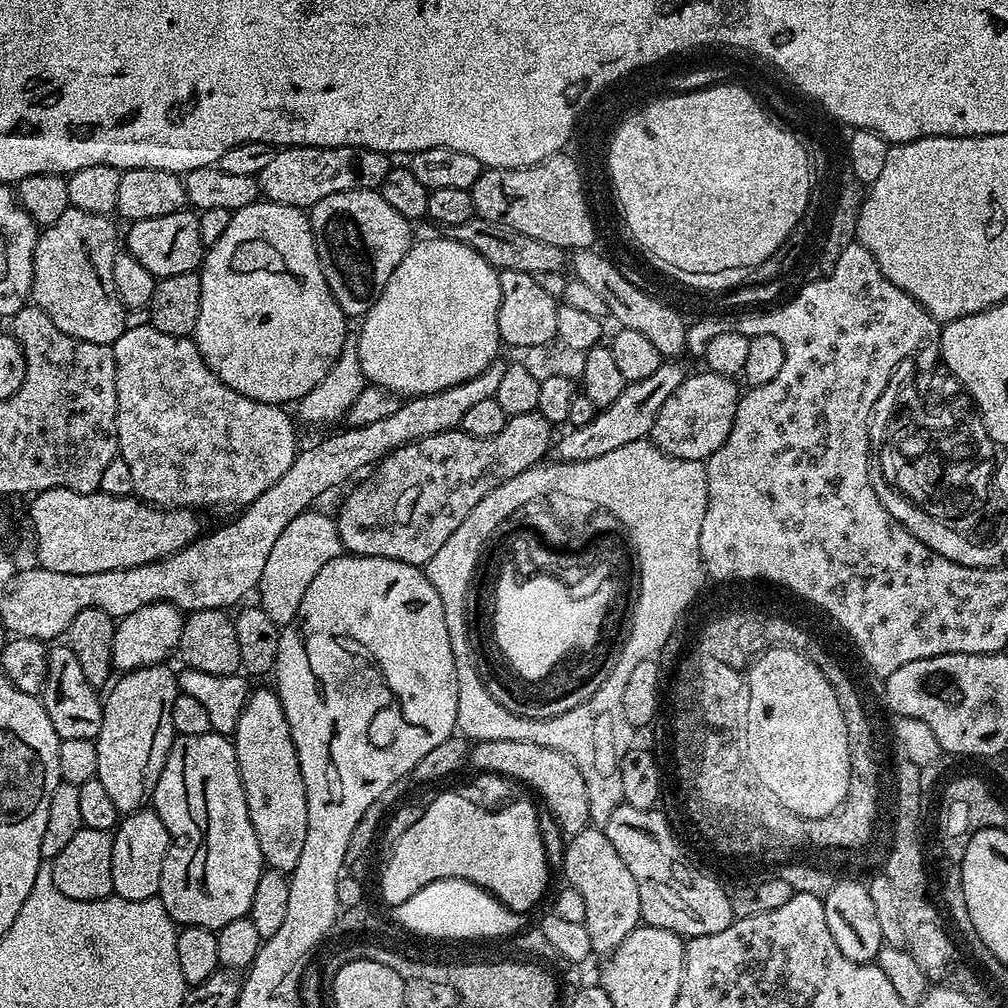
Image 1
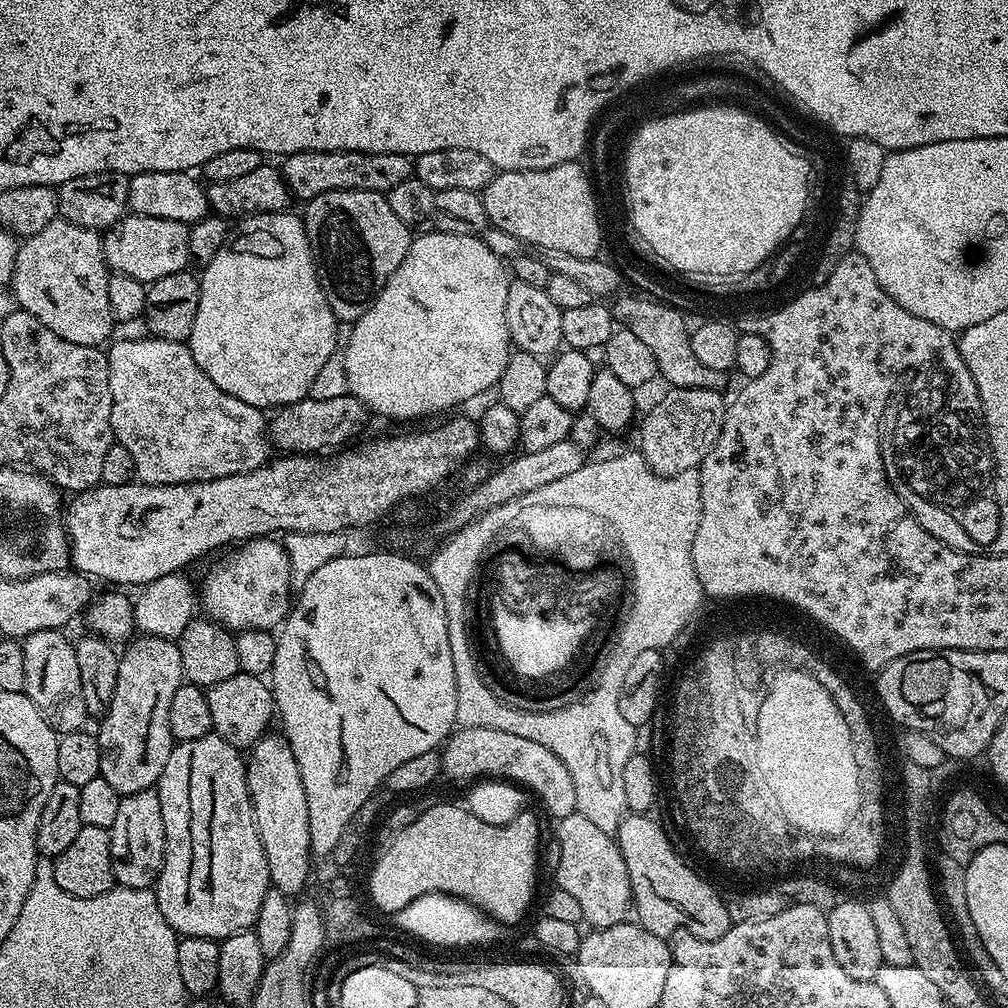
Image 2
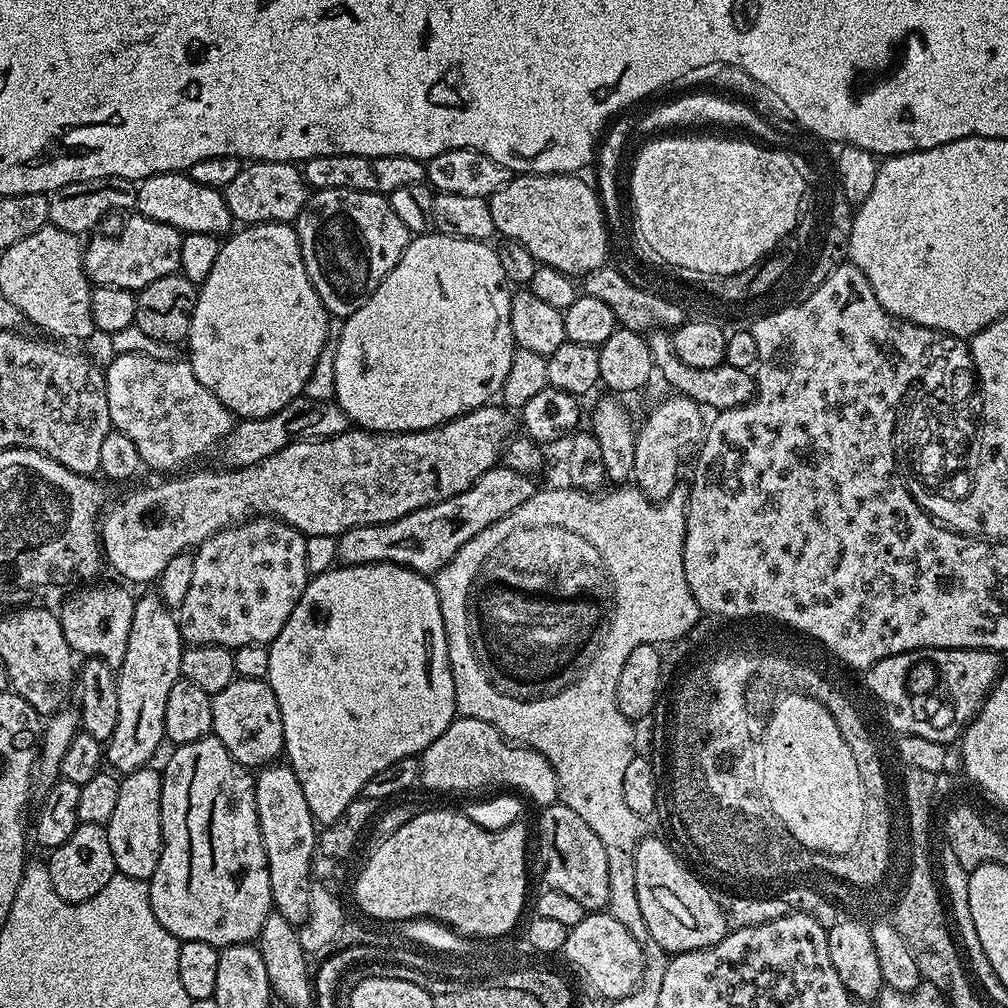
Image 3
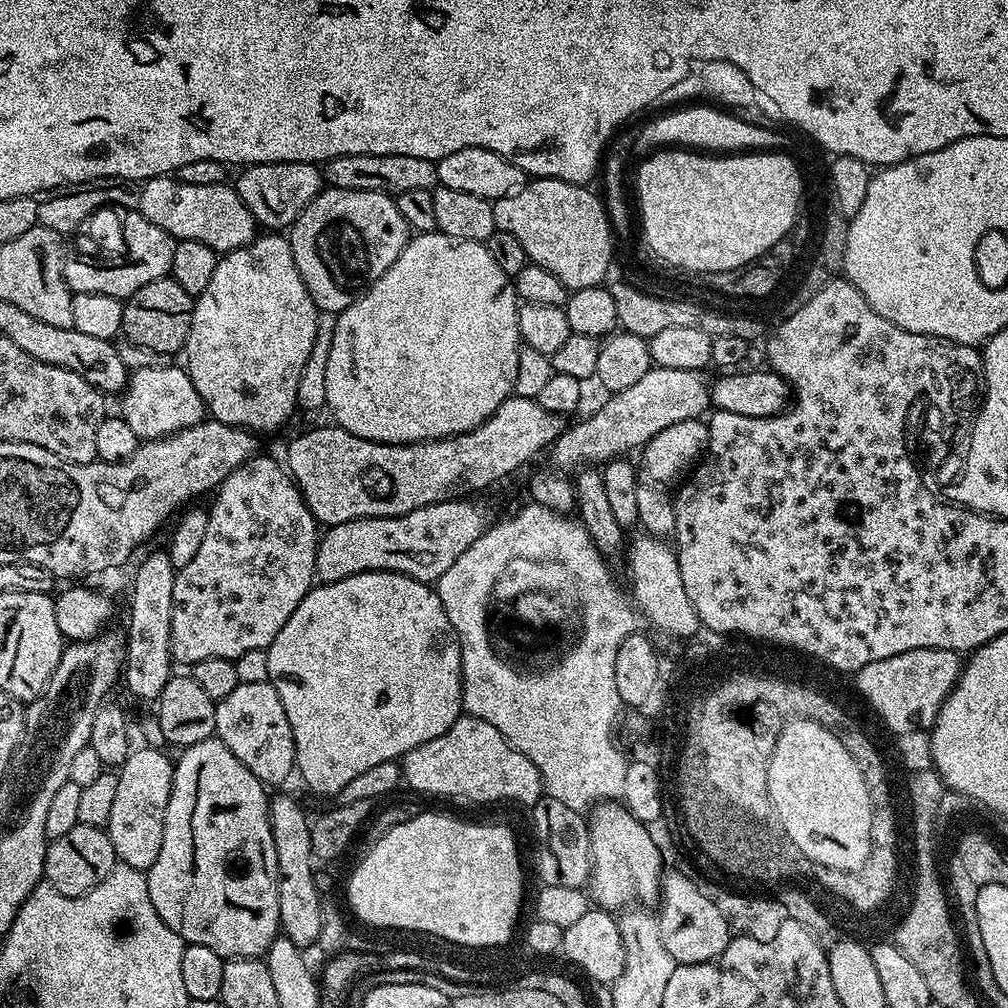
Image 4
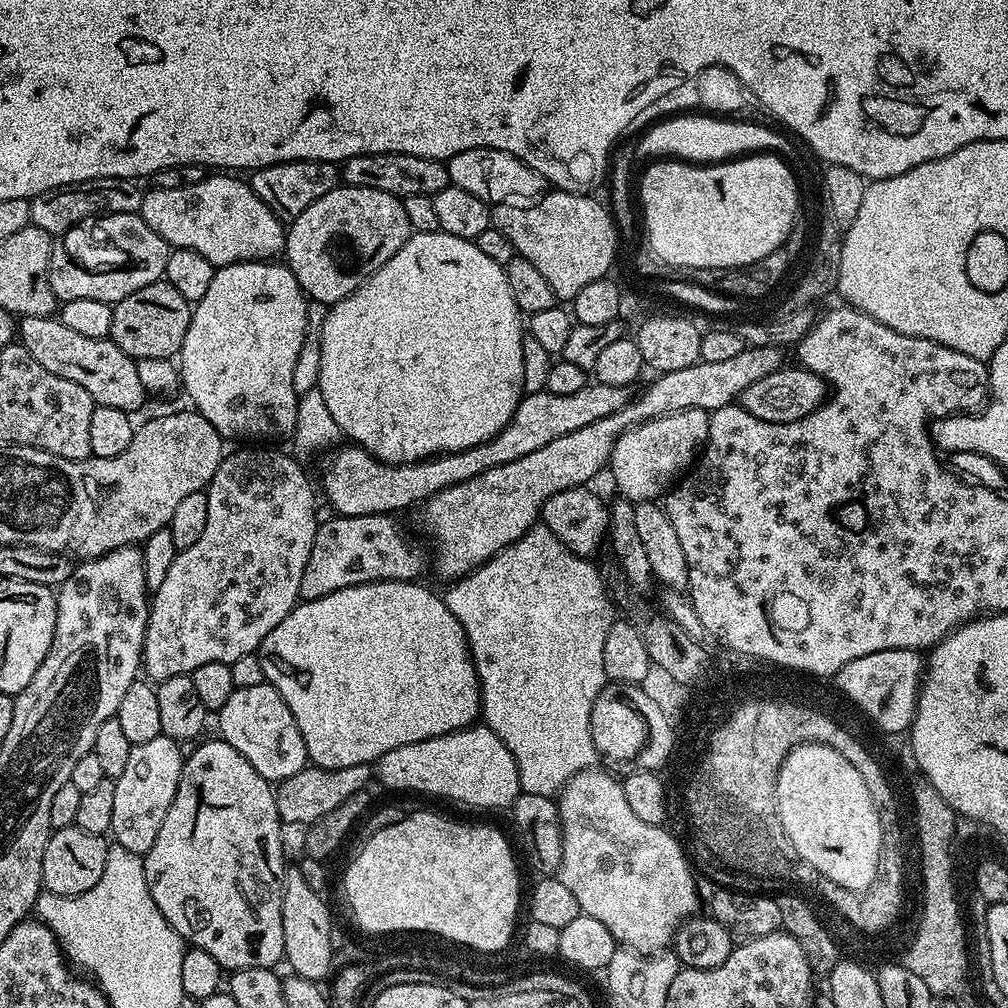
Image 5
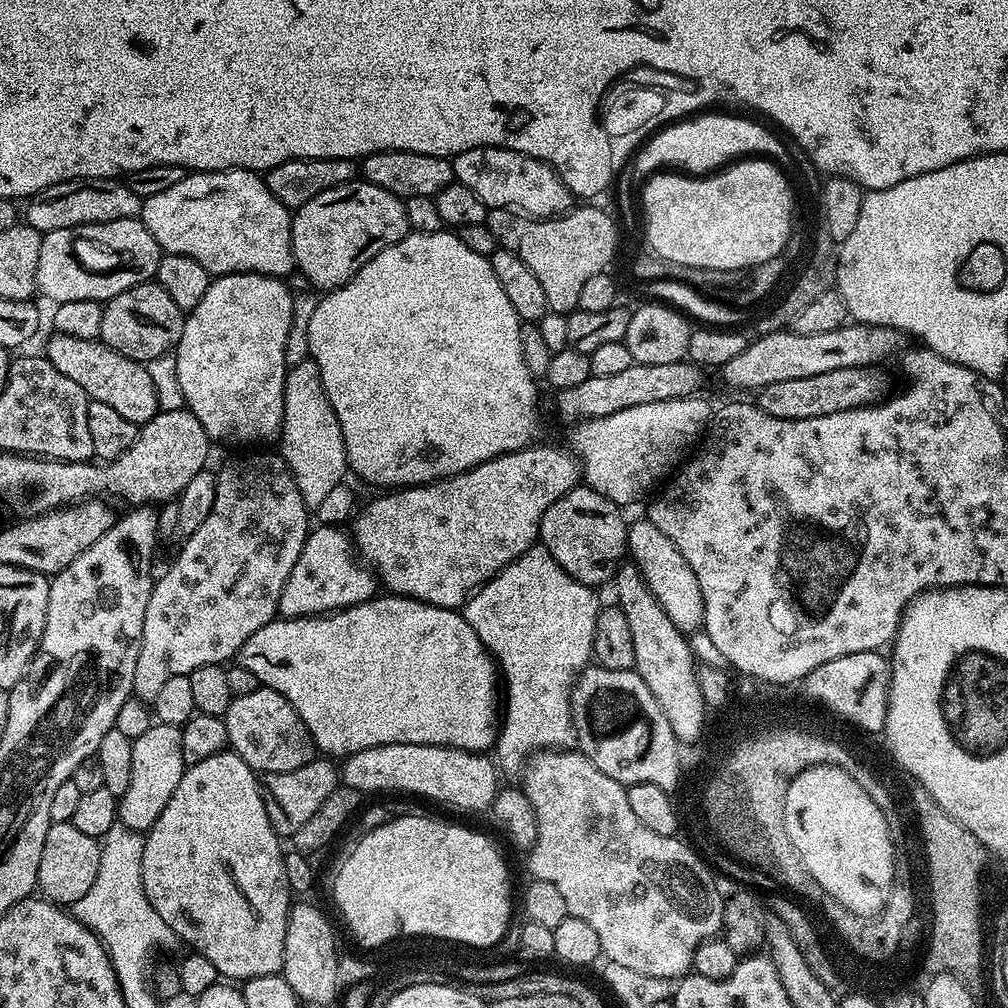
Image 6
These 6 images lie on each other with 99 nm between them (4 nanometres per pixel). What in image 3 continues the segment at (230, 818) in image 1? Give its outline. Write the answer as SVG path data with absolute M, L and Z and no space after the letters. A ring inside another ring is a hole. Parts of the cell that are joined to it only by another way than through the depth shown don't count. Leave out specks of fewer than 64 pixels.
M211 734L203 736L198 742L179 745L176 753L168 760L168 765L162 768L162 838L164 849L158 858L158 870L154 870L151 880L148 881L148 893L150 894L150 906L154 910L154 918L170 930L177 940L197 940L213 944L214 947L228 948L232 944L250 944L259 937L262 930L262 922L274 910L272 906L272 895L270 894L270 870L266 862L266 850L262 846L262 834L260 823L256 813L256 785L254 776L249 769L237 762L222 746L222 742Z

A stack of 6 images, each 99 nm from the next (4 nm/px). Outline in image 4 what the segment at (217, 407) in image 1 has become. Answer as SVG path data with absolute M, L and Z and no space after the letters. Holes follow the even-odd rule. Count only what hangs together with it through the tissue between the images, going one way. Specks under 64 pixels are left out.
M172 362L150 366L148 369L133 371L128 377L128 386L119 397L119 415L130 425L130 430L141 441L160 440L172 436L205 419L206 409L194 382L183 367L175 368Z

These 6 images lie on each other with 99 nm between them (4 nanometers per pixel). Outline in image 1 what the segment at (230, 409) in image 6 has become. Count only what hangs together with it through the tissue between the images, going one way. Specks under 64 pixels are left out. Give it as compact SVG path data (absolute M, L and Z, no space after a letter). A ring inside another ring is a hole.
M261 198L256 203L233 212L230 226L226 226L222 238L218 238L218 242L211 244L205 251L204 263L200 265L198 275L202 286L202 306L198 314L194 339L206 366L210 366L210 370L214 370L216 377L226 386L230 386L230 390L238 390L238 394L246 398L254 398L258 402L288 406L291 400L292 403L298 402L306 394L310 394L310 390L314 390L314 386L318 386L318 382L326 378L330 366L338 362L338 354L342 354L342 346L350 334L350 328L348 328L350 320L344 315L342 306L338 306L334 294L330 294L326 274L322 274L322 262L318 258L312 222L306 215L305 209L282 206L275 204L273 200Z

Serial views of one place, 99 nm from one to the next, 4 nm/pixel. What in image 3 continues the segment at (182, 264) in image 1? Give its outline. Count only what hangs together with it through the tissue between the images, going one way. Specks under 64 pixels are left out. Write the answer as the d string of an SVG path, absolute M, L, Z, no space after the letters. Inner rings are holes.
M132 214L120 228L117 236L96 236L87 241L84 248L84 269L93 285L102 288L125 288L131 292L139 292L141 288L150 286L150 282L158 282L158 278L166 278L179 273L182 258L182 233L166 222L151 220L139 214Z

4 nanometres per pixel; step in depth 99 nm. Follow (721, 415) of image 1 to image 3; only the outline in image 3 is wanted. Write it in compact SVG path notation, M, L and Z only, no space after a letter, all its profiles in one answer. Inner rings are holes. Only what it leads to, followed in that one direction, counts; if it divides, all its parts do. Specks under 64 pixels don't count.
M679 394L669 395L669 400L664 400L648 417L644 420L644 425L636 428L636 445L634 446L634 470L631 479L634 481L635 487L641 492L648 495L649 500L662 501L670 495L671 492L678 487L676 480L680 476L680 459L687 454L688 451L695 449L701 443L706 431L706 415L705 409L701 405L696 404L690 398Z

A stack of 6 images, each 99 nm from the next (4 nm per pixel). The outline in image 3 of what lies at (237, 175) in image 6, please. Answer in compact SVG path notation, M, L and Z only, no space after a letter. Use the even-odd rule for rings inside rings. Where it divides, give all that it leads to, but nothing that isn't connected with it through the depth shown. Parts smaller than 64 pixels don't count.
M163 172L139 181L135 211L151 220L166 222L182 234L201 232L223 237L234 228L234 221L224 201L223 191L219 188L198 186L198 182L191 180L184 172Z

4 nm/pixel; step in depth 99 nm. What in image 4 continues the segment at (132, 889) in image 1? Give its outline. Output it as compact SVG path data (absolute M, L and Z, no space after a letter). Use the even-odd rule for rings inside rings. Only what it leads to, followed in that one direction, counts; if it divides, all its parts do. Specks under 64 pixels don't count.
M139 746L133 747L124 763L119 765L116 772L118 791L106 825L119 863L141 870L154 866L154 858L158 858L158 850L162 850L166 806L172 793L173 767L173 761L168 761L166 753Z

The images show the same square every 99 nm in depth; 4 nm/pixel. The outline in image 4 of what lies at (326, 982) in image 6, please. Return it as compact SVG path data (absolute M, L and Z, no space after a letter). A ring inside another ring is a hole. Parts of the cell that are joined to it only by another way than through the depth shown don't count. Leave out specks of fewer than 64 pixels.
M273 795L268 805L268 817L274 834L274 850L278 854L280 926L283 935L288 936L301 950L304 950L321 939L326 913L323 904L325 901L316 885L317 871L312 868L314 857L310 842L312 833L310 816L304 813L303 806L294 797Z

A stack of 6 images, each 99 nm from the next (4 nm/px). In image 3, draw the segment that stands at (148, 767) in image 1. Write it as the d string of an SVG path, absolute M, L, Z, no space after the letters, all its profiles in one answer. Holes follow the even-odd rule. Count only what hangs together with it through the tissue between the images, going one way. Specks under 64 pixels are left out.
M152 594L152 596L144 596L135 601L133 617L131 619L131 627L129 634L129 641L126 645L126 654L122 659L122 666L119 671L116 672L116 685L118 686L118 726L114 726L114 734L106 742L106 760L109 765L117 773L127 774L138 770L139 768L151 765L152 755L160 748L160 743L165 743L166 737L164 735L164 719L166 718L166 698L170 698L170 689L173 688L174 682L181 679L180 667L182 666L182 654L184 653L186 645L182 637L180 637L180 622L174 615L173 609L165 606L159 595Z

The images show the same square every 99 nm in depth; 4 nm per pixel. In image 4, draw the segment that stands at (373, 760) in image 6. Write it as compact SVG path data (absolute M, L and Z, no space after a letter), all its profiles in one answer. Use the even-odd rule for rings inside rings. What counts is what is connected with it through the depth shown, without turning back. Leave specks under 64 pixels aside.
M461 714L454 726L422 746L414 746L402 757L402 780L424 796L465 796L476 804L496 804L499 800L517 800L531 806L541 798L544 783L538 774L538 766L530 762L490 722Z

